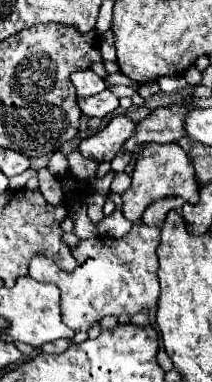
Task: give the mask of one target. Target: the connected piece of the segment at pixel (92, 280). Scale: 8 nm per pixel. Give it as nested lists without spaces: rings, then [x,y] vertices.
[[[134,225],[132,231],[122,239],[94,237],[84,239],[72,247],[72,255],[78,267],[72,273],[64,273],[52,263],[52,259],[36,257],[30,263],[30,277],[42,283],[54,283],[62,291],[62,319],[74,331],[88,331],[94,321],[104,315],[136,313],[140,309],[150,311],[158,305],[158,259],[156,249],[160,243],[160,229],[148,225]]]

